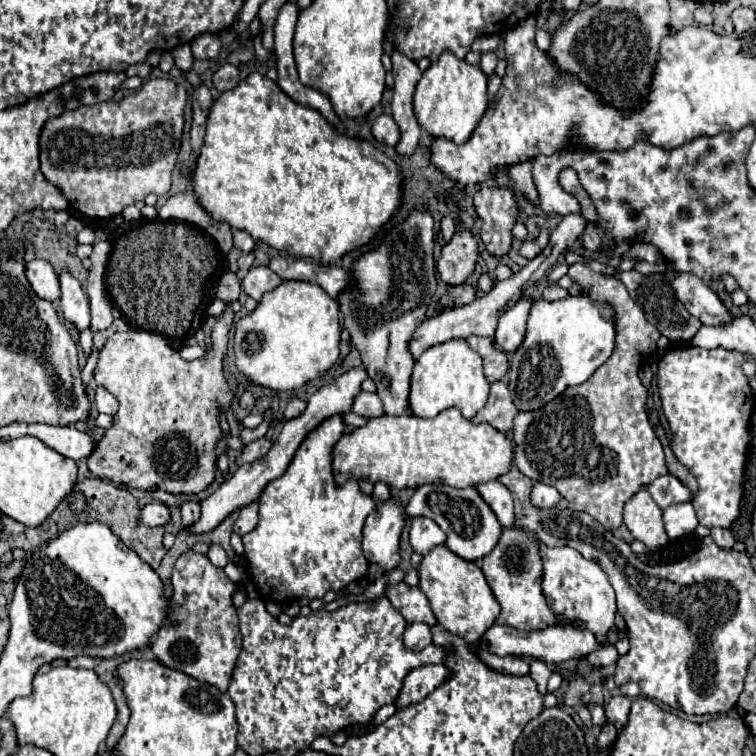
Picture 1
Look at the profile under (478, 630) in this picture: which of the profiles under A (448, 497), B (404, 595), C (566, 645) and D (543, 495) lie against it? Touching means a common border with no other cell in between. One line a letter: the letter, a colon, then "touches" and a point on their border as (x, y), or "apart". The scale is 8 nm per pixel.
A: touches (459, 555)
B: touches (428, 603)
C: touches (488, 629)
D: apart

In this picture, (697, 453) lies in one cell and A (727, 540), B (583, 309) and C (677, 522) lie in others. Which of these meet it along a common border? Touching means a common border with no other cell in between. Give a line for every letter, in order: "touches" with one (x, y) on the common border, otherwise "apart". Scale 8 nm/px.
A: touches (720, 527)
B: apart
C: touches (695, 512)

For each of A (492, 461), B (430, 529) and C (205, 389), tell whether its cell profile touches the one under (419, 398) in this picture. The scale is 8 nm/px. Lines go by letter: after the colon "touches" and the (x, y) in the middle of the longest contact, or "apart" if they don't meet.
A: touches (442, 411)
B: apart
C: apart

